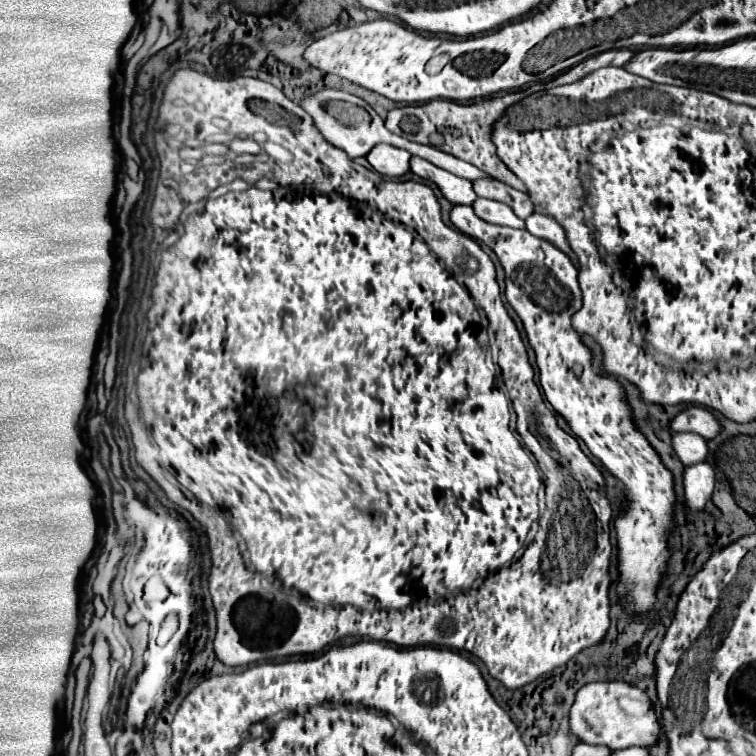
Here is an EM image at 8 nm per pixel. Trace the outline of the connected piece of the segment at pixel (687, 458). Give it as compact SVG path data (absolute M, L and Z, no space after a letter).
M674 433L672 435L672 447L676 449L676 455L684 465L694 465L706 459L708 455L708 443L704 437L696 433Z

